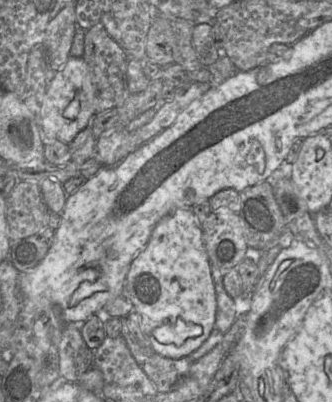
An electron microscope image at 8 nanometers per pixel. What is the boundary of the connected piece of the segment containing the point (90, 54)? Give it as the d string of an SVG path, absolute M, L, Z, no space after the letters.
M98 23L85 31L82 58L88 64L96 87L96 113L119 106L127 95L126 75L128 58L121 46Z

